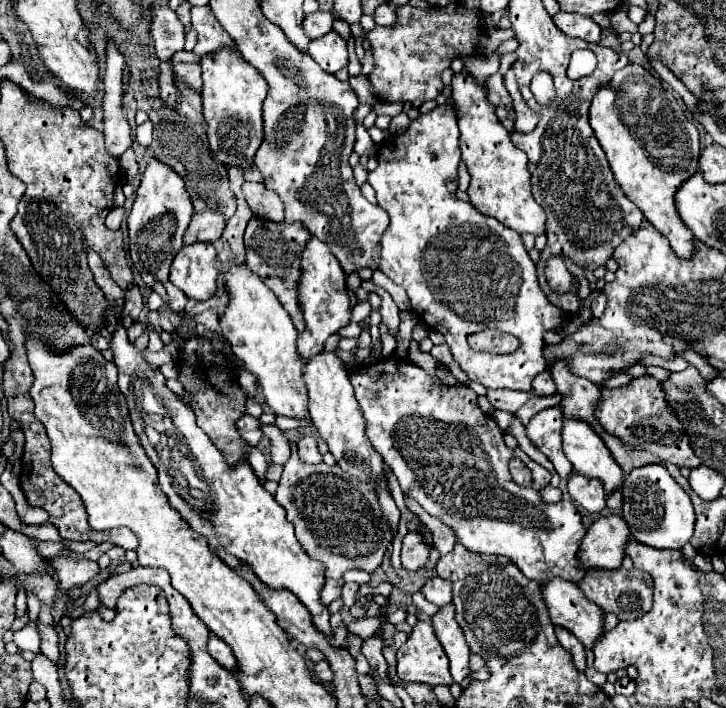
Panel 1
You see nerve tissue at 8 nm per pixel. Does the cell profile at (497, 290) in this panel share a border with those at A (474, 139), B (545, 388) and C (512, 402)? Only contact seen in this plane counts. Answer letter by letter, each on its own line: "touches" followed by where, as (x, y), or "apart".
A: touches (494, 218)
B: touches (535, 376)
C: touches (509, 389)

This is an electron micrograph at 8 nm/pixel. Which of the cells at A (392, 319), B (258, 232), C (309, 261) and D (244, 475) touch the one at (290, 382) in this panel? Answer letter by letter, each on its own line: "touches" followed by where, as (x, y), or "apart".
A: apart
B: touches (274, 295)
C: touches (297, 349)
D: apart

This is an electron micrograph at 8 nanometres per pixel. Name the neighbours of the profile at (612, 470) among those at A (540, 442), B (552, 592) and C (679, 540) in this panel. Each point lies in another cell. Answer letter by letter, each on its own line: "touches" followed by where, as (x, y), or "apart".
A: touches (562, 446)
B: apart
C: touches (623, 481)

